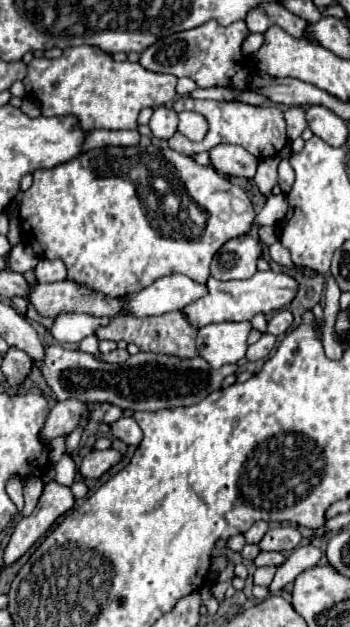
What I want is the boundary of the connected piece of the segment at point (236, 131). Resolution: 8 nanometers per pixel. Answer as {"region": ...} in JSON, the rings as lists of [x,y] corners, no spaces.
{"region":[[[179,97],[173,103],[173,109],[175,111],[189,109],[189,111],[197,111],[197,113],[207,117],[209,131],[207,131],[203,141],[193,143],[179,133],[169,139],[169,147],[173,151],[189,155],[189,157],[195,155],[195,153],[201,153],[201,151],[209,151],[209,149],[213,149],[215,145],[221,145],[221,143],[233,143],[233,145],[245,147],[251,155],[265,159],[265,157],[277,155],[279,149],[287,143],[283,113],[277,107],[261,107],[261,105],[255,107],[255,105],[247,105],[247,103],[241,103],[241,101],[229,101],[227,103],[227,101],[201,101],[201,99],[191,99],[191,97]]]}

